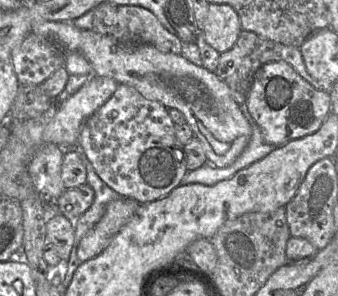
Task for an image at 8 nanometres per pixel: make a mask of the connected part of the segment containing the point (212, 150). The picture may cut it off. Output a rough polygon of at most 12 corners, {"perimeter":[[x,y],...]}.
{"perimeter":[[73,21],[32,31],[185,117],[223,168],[251,126],[214,71]]}

